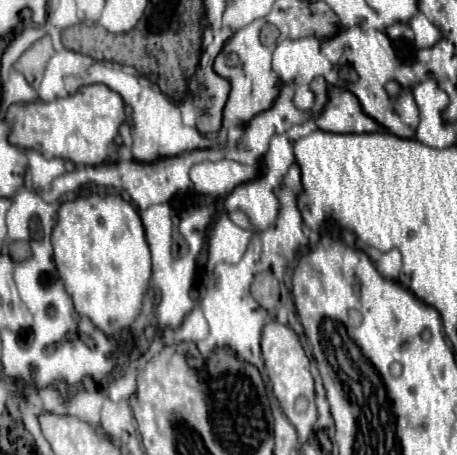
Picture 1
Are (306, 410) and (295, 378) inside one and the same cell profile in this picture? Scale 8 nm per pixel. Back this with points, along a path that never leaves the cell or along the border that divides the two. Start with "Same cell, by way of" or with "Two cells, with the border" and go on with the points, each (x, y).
Same cell, by way of (311, 406)

